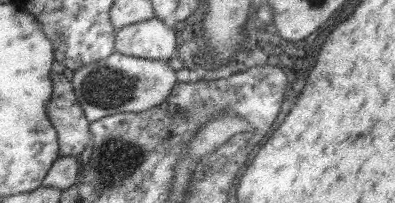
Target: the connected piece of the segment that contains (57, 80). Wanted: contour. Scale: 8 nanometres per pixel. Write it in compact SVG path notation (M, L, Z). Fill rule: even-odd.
M51 72L52 92L45 103L45 113L58 138L58 157L76 158L86 146L91 146L89 122L72 91L71 83L63 76Z

